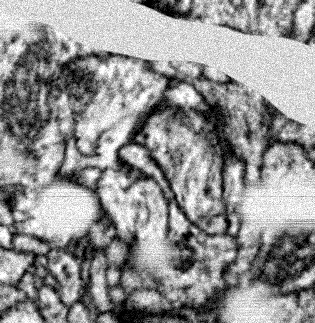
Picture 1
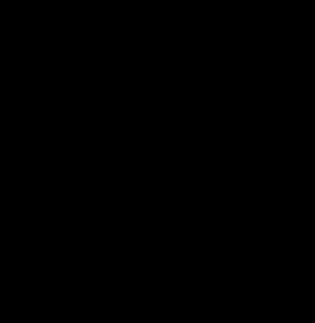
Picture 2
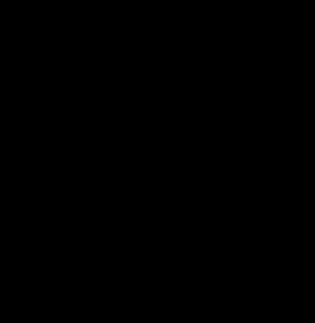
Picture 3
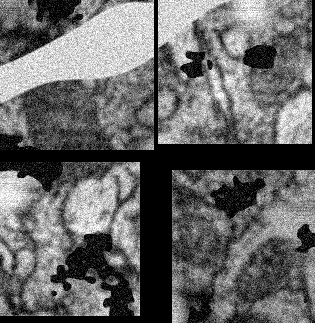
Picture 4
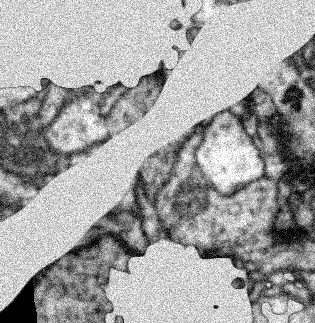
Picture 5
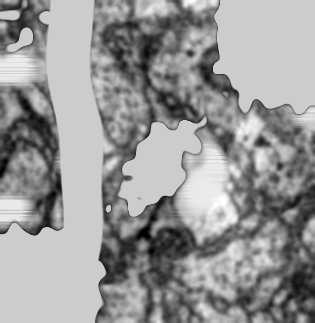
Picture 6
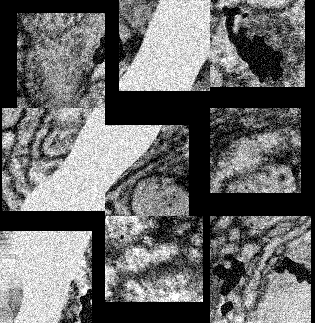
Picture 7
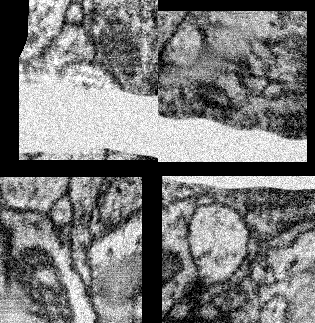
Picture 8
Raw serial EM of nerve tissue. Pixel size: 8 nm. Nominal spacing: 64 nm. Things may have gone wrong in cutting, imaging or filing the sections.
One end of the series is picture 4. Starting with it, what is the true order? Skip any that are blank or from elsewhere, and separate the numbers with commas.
4, 8, 7, 1, 6, 5

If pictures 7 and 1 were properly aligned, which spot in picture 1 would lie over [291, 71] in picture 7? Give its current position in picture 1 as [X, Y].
[11, 124]

